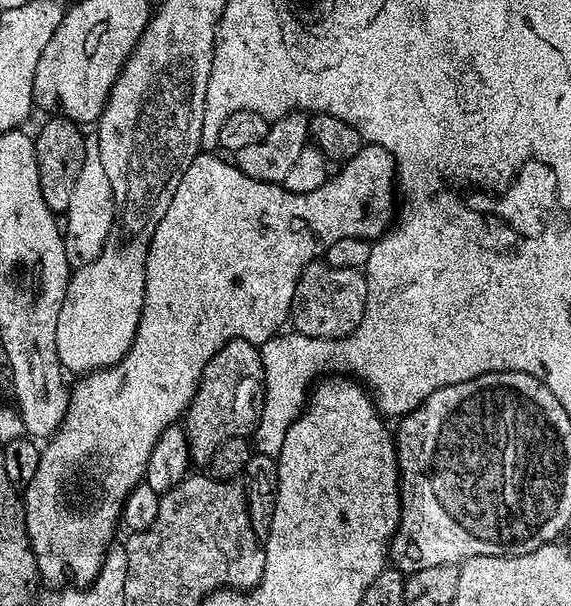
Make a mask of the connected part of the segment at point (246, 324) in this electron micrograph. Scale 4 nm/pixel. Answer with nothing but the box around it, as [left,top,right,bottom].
[23,143,395,586]

